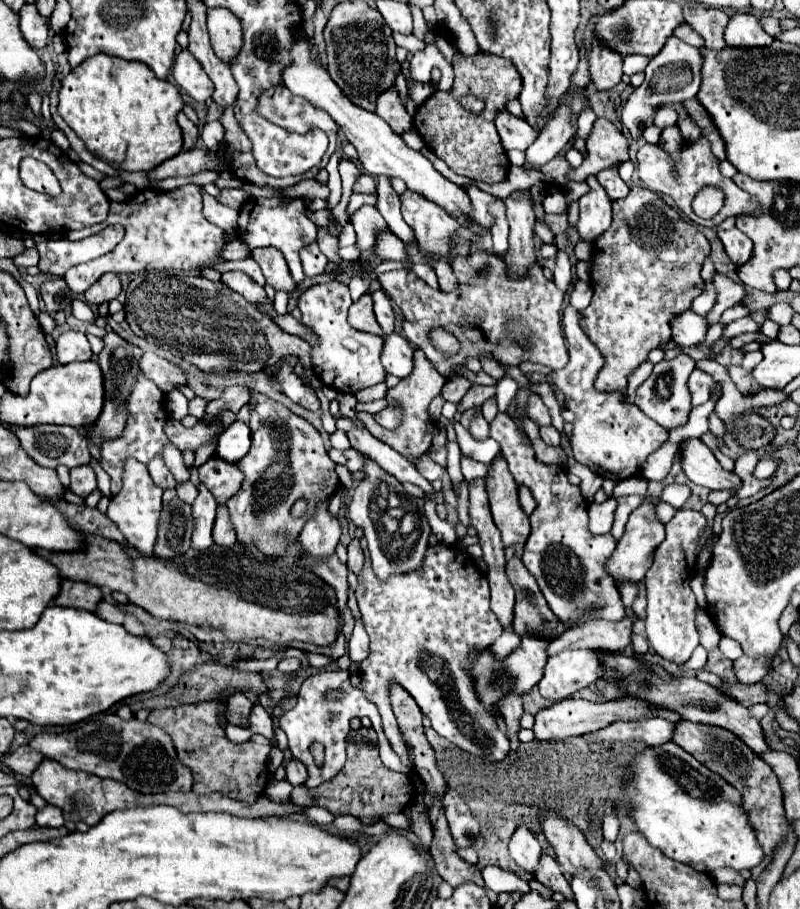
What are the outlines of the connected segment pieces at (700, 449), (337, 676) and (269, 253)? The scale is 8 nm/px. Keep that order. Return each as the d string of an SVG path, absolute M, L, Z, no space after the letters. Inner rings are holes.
M700 439L680 441L678 453L682 471L692 483L708 489L732 489L740 485L740 479L734 473L724 471L714 453Z
M318 671L304 681L304 685L300 687L296 705L288 713L284 713L284 733L288 735L292 755L298 761L302 761L310 773L308 781L304 783L306 789L316 789L324 781L332 779L344 767L344 761L346 761L344 739L350 731L350 719L352 717L364 717L364 715L368 715L372 719L372 725L376 727L376 731L382 733L380 713L378 713L376 705L372 705L372 701L368 701L368 697L364 697L364 691L360 687L352 685L350 675L346 671ZM330 689L344 689L346 697L340 701L328 701L324 697L324 693ZM314 741L320 741L324 745L324 751L326 751L322 767L316 765L316 761L308 749Z
M272 247L254 249L252 257L260 265L260 269L262 269L268 285L272 285L274 289L282 289L286 293L290 293L294 289L296 283L290 277L288 265L284 265L284 257L280 257L278 249L272 249Z

